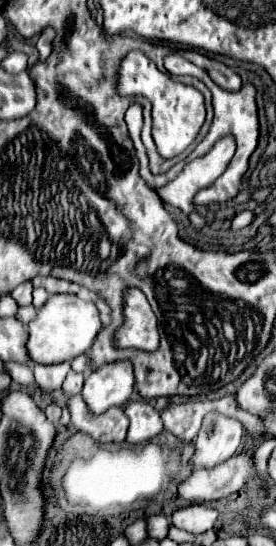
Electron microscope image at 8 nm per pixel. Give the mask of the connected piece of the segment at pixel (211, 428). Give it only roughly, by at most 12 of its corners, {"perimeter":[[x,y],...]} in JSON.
{"perimeter":[[207,413],[195,441],[195,469],[219,465],[239,449],[243,425]]}

